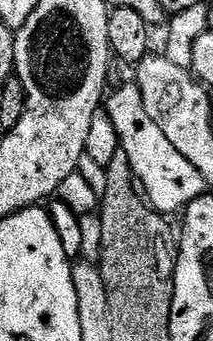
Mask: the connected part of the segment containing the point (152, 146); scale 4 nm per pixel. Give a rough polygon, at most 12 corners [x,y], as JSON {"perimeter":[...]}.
{"perimeter":[[136,85],[108,95],[120,153],[138,183],[186,162],[147,116]]}

